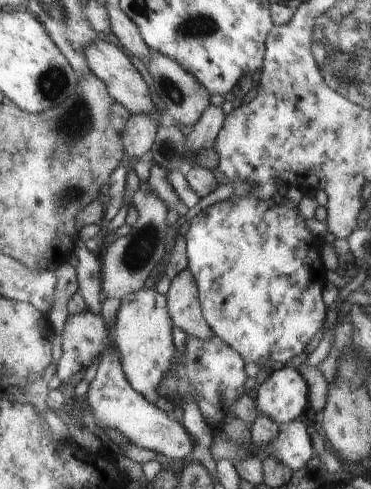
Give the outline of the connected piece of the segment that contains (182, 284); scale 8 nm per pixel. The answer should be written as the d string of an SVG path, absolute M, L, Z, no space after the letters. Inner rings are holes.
M189 269L173 280L169 306L176 325L200 340L216 338L216 332L206 320L196 276Z

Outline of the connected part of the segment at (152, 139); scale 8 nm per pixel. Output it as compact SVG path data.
M136 114L130 118L124 138L126 154L133 161L153 152L159 134L158 120L152 114Z

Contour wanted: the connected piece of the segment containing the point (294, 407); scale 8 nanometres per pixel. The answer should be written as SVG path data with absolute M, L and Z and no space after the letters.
M275 367L258 387L257 410L283 427L300 416L308 404L304 378L288 367Z

